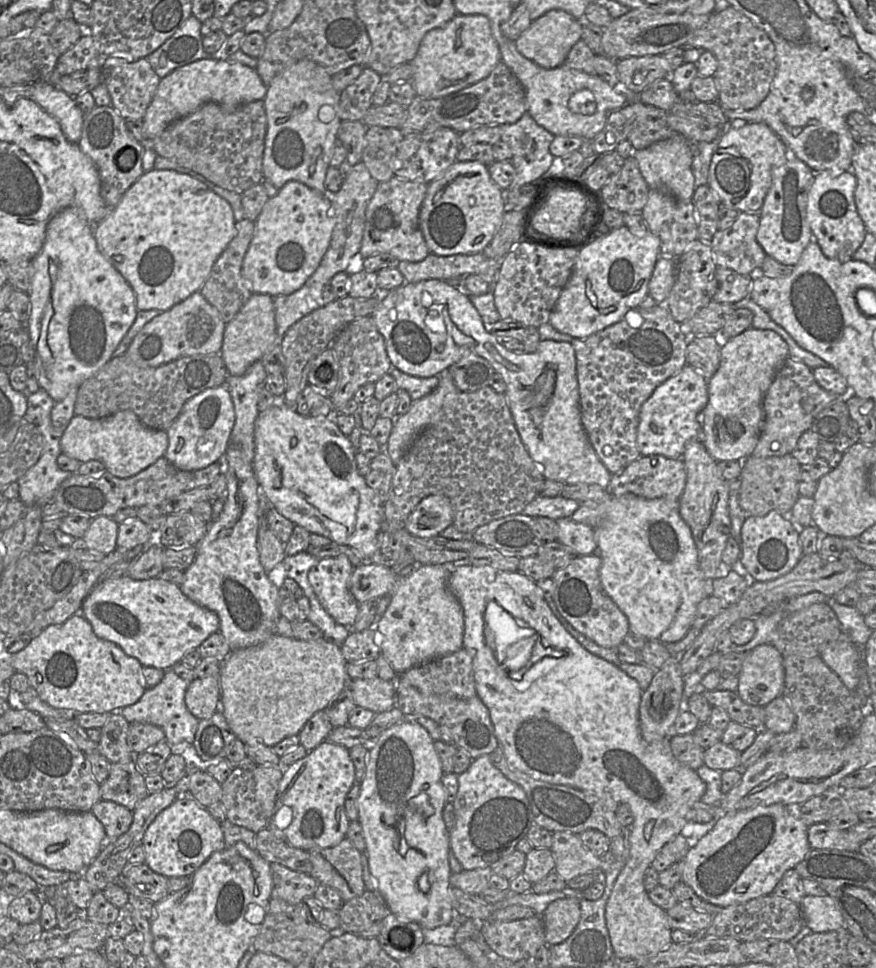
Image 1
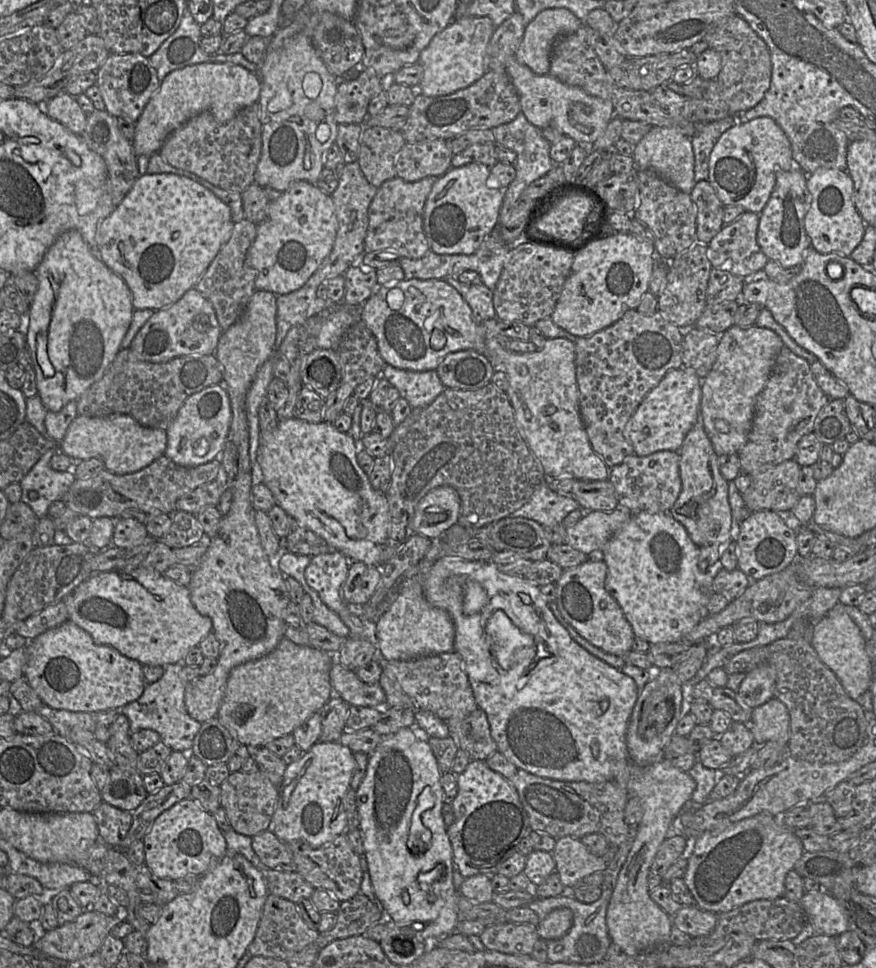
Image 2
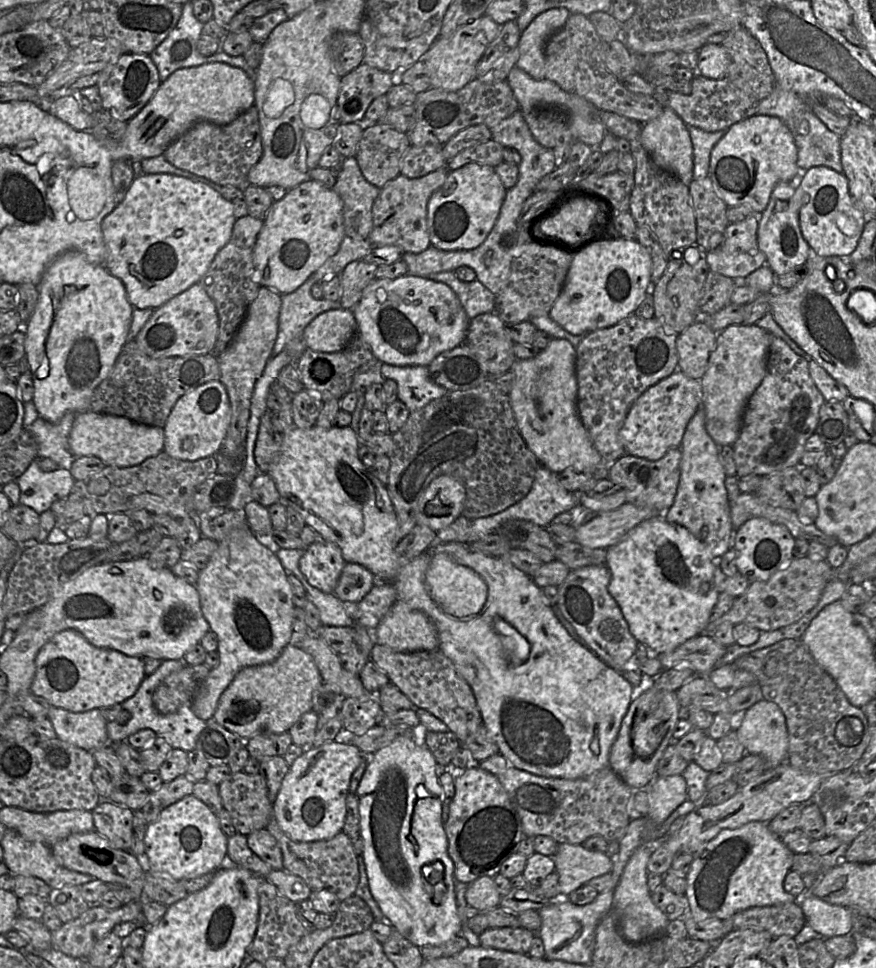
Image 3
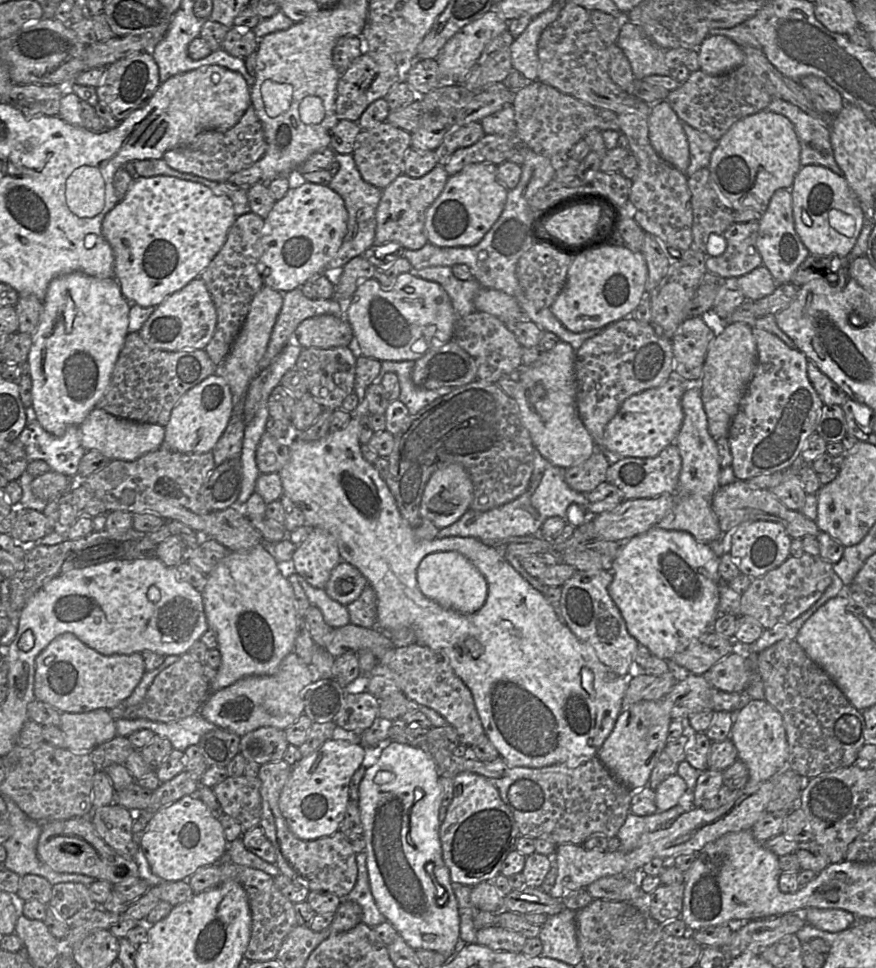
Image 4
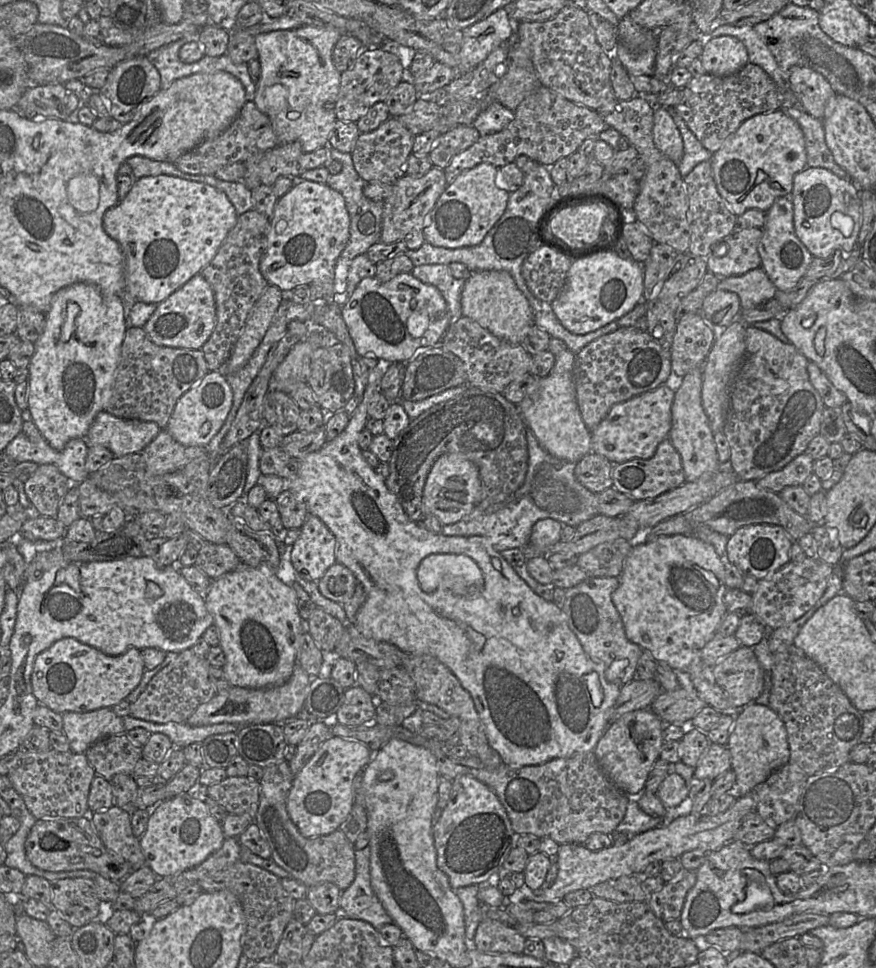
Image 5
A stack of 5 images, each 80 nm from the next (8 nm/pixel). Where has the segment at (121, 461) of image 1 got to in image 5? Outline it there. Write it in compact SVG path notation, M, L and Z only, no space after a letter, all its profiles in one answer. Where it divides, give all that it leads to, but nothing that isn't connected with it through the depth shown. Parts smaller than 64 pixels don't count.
M106 411L95 417L84 441L87 446L103 445L115 457L141 453L158 435L161 428L155 422L123 419Z

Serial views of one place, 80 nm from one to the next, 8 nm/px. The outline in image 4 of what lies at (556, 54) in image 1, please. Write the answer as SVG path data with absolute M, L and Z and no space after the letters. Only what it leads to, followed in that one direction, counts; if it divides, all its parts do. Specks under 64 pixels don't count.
M556 2L548 10L533 18L526 30L511 45L511 63L514 70L520 72L531 82L538 81L539 59L538 42L544 29L555 21L562 4Z

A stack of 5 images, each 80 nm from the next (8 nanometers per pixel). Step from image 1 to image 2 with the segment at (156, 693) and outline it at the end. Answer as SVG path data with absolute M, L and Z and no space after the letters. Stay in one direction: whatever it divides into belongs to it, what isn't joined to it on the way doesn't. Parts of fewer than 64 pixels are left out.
M183 663L167 665L163 676L154 683L147 683L138 700L119 709L120 713L129 719L130 733L141 729L154 730L160 735L161 740L174 751L190 749L202 725L189 715L185 705L185 692L189 681L183 671L183 665Z

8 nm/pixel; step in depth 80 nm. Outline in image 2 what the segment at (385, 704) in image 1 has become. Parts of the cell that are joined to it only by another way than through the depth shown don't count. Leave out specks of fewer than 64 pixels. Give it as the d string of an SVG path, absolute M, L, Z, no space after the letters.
M335 658L330 670L330 683L334 696L351 706L385 708L386 695L379 683L366 684L355 674L342 666Z

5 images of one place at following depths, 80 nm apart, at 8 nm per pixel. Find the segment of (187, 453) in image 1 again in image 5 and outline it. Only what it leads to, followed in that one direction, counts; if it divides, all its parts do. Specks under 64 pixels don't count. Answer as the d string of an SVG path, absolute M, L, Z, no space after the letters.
M209 371L199 383L176 402L166 430L184 446L206 447L226 421L233 403L233 391L221 371Z

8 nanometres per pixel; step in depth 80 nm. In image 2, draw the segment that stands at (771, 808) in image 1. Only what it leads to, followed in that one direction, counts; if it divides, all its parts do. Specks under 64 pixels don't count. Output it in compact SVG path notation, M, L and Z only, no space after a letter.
M759 813L723 829L707 831L699 835L688 856L687 869L682 877L694 897L695 905L702 910L720 914L755 900L783 897L786 875L794 869L795 863L804 853L802 842L795 835L794 830L785 826L779 817Z

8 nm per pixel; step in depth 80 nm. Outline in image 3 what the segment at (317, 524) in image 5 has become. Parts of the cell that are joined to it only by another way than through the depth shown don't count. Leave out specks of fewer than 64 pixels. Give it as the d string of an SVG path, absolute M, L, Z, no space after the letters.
M322 539L306 546L299 560L308 583L324 593L334 593L345 564L340 548Z

